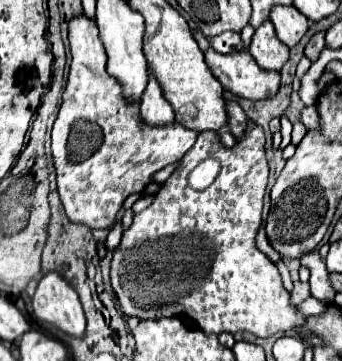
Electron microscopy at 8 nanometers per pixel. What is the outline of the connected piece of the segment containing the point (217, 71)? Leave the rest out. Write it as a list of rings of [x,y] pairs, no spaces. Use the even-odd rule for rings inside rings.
[[[209,49],[205,61],[221,85],[243,99],[261,101],[279,93],[281,73],[261,69],[247,51],[223,55]]]

